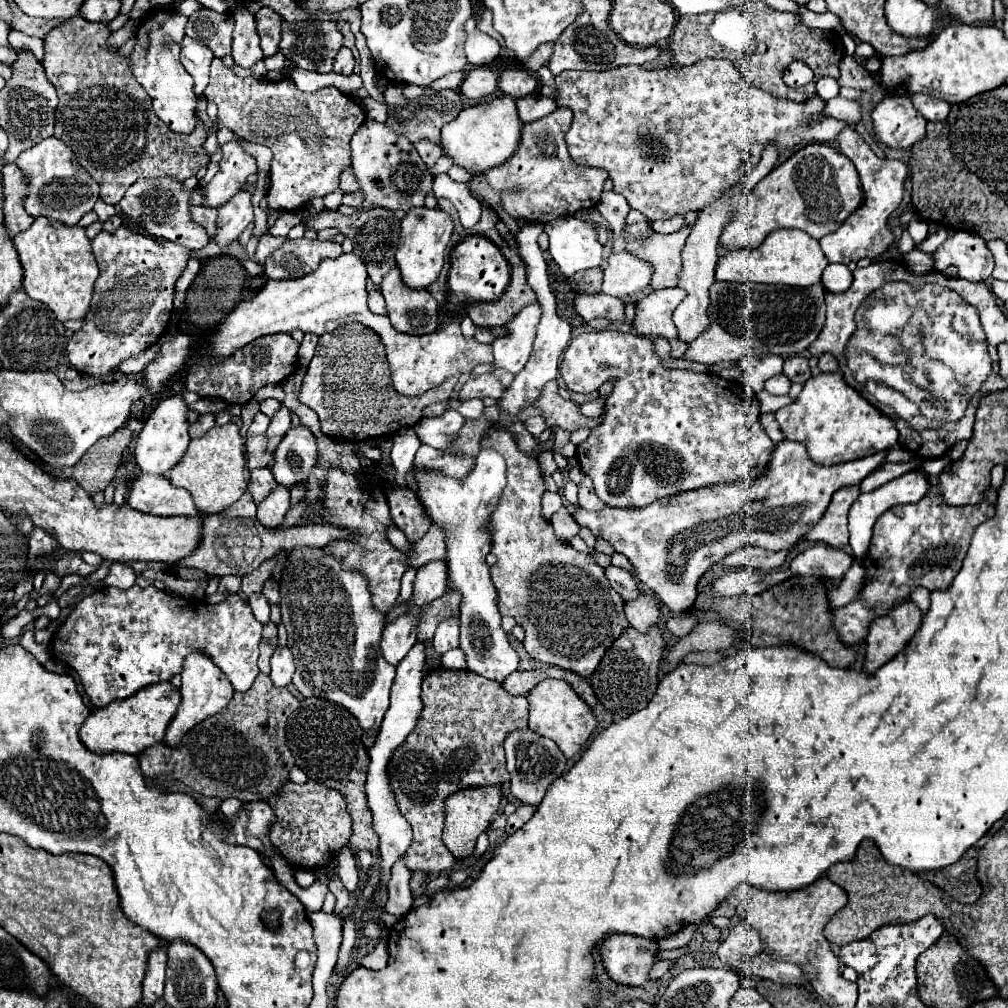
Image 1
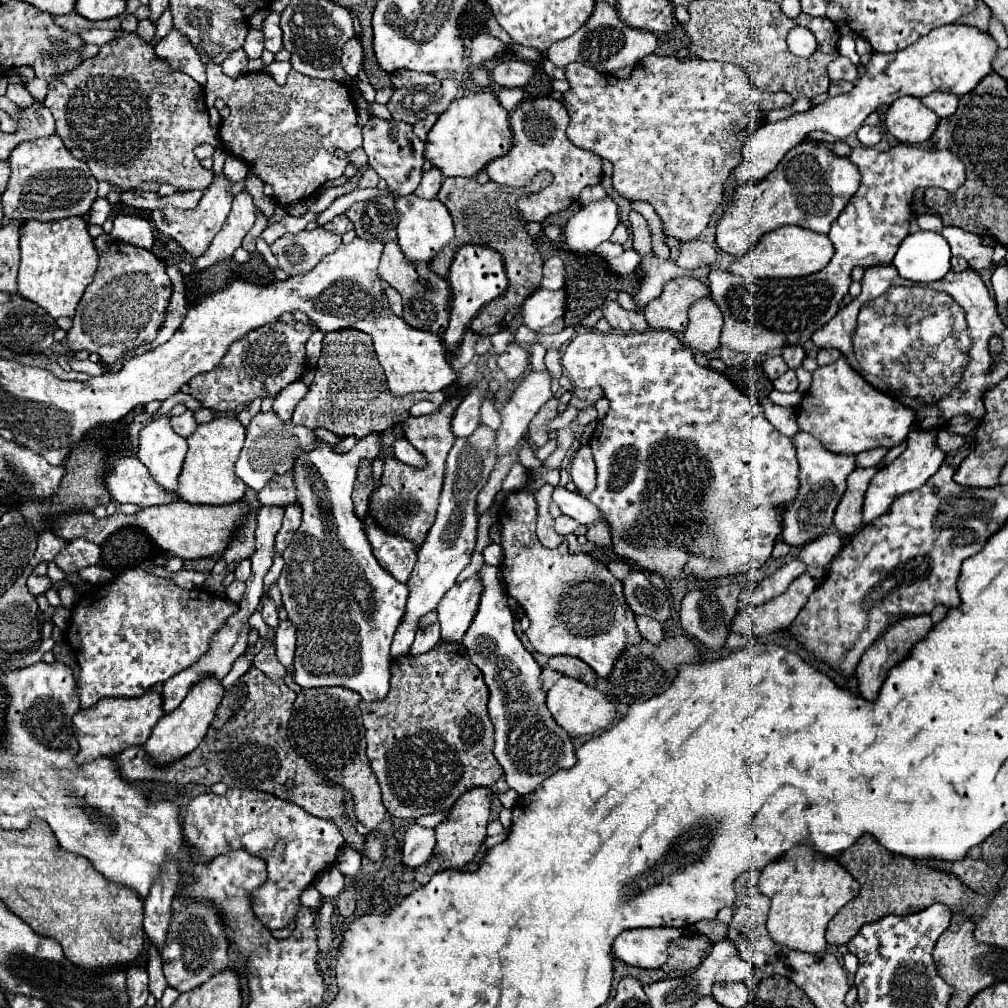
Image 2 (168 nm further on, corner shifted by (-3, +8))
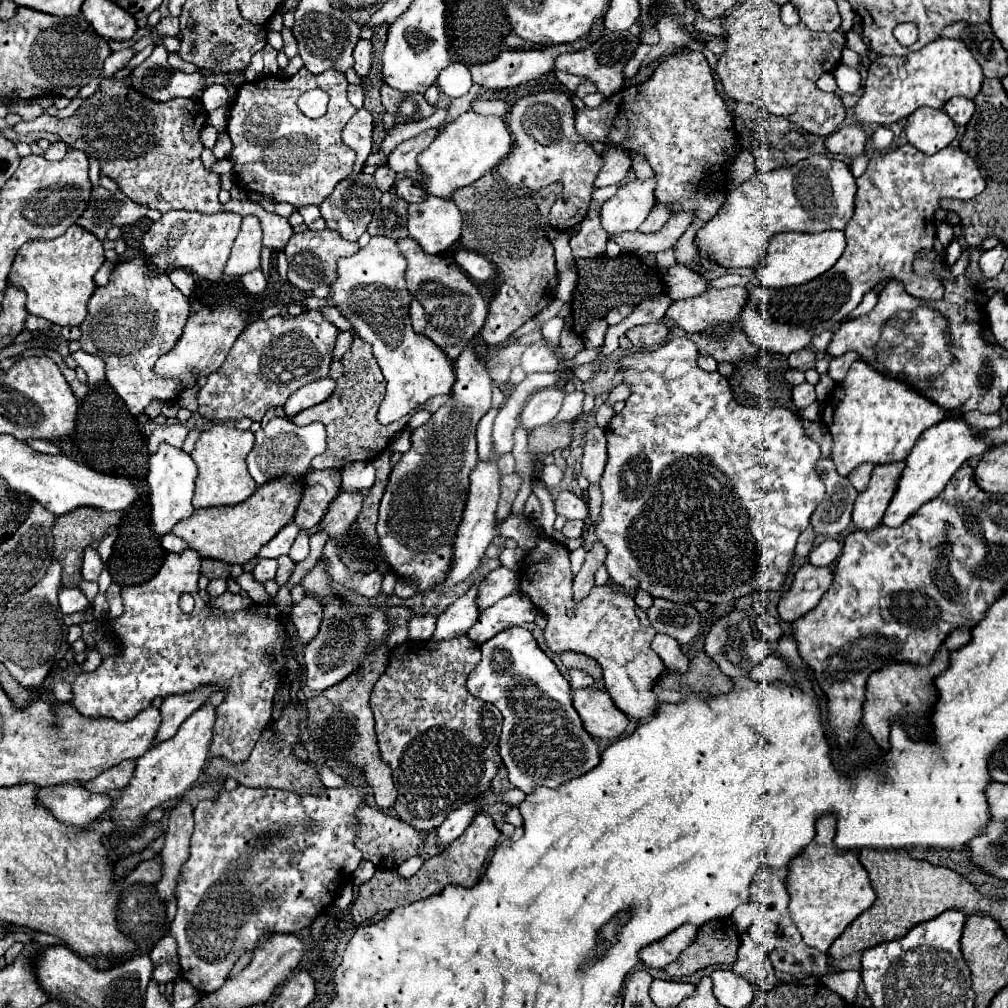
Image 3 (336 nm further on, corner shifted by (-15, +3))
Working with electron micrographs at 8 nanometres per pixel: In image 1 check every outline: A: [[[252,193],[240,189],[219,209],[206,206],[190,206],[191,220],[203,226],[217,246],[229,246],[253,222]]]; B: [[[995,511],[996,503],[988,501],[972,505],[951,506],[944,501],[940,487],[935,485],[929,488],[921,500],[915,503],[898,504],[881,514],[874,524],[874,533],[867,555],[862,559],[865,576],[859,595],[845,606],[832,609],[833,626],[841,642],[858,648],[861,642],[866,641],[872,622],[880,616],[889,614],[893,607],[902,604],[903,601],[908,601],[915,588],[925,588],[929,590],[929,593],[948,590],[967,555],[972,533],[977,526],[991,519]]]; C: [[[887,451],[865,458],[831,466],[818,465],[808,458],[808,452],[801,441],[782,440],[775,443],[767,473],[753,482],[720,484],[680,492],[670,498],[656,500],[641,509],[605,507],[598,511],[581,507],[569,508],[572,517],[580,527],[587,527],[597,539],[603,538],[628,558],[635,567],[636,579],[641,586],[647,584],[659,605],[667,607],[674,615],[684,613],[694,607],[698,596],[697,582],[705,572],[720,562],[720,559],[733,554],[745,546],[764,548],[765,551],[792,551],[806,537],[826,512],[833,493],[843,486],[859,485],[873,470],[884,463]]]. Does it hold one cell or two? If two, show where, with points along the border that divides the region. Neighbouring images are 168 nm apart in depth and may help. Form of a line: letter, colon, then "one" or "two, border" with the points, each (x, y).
A: two, border (218, 209), (214, 221), (215, 232), (213, 239)
B: one
C: one

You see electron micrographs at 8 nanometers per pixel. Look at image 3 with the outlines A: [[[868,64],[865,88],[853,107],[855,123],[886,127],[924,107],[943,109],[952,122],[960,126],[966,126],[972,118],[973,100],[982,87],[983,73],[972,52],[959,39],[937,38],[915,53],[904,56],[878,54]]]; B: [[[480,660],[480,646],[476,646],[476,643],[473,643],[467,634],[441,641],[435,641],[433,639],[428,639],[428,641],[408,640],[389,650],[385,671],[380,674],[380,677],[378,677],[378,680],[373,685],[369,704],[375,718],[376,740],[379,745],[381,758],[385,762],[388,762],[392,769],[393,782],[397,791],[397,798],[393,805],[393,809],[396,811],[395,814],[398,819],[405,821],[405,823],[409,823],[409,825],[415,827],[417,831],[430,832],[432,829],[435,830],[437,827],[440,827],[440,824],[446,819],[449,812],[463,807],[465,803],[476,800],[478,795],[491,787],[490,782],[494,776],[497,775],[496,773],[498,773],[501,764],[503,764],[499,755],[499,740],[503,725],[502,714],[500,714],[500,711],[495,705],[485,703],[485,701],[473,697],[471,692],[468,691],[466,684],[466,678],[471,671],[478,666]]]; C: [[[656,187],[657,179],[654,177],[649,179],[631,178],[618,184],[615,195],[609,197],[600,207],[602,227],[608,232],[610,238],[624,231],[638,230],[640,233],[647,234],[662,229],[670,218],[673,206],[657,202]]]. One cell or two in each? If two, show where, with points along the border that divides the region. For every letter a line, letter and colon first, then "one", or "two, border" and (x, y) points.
A: two, border (972, 100), (966, 96), (952, 96), (943, 105), (943, 108)
B: one
C: two, border (656, 201), (646, 218), (637, 227), (638, 229)

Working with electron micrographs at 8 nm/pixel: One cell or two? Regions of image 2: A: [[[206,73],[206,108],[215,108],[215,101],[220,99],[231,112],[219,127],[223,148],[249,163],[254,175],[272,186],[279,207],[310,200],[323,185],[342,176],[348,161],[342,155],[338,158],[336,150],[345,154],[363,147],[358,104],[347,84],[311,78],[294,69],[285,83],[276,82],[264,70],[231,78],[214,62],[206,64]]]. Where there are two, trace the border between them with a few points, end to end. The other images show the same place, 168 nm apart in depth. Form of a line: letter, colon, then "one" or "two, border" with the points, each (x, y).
A: one

